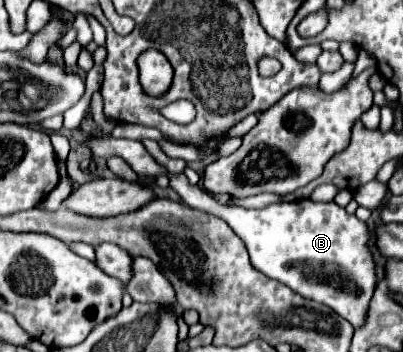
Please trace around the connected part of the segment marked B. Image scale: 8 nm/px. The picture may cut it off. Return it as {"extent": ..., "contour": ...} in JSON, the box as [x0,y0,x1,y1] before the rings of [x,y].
{"extent":[82,139,378,329],"contour":[[[86,139],[82,143],[98,157],[118,155],[122,157],[138,177],[150,179],[158,175],[166,175],[170,179],[170,187],[182,197],[188,207],[210,211],[212,215],[222,217],[234,233],[246,243],[250,253],[252,267],[264,273],[268,279],[274,279],[304,299],[312,299],[334,309],[340,317],[348,319],[356,329],[366,323],[370,299],[378,285],[376,263],[370,249],[372,233],[364,221],[356,215],[348,215],[346,209],[338,207],[334,201],[316,203],[312,199],[302,199],[294,203],[272,203],[262,209],[244,209],[244,207],[228,207],[218,203],[212,195],[202,191],[198,185],[190,185],[186,175],[172,175],[166,167],[158,165],[146,147],[140,141],[128,139]]]}

